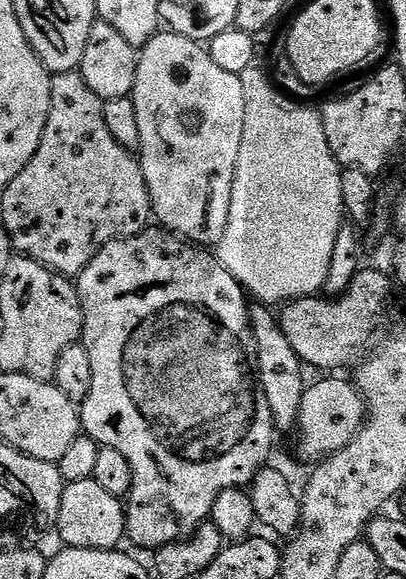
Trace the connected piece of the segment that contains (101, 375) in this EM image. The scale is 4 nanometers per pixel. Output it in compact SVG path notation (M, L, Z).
M148 228L137 236L118 238L105 244L105 248L101 248L101 252L97 252L97 256L93 256L93 260L89 260L87 267L77 275L77 289L83 309L81 345L85 352L89 352L93 367L93 388L81 403L81 430L100 447L117 448L117 452L129 460L129 468L133 468L133 484L125 499L126 537L129 542L131 538L133 545L154 552L160 546L189 537L202 522L210 519L213 504L217 504L217 496L221 496L221 492L250 487L257 472L268 465L267 457L271 454L277 431L269 412L269 400L265 400L259 379L257 344L253 340L251 317L247 311L249 295L210 249L196 246L162 228Z

